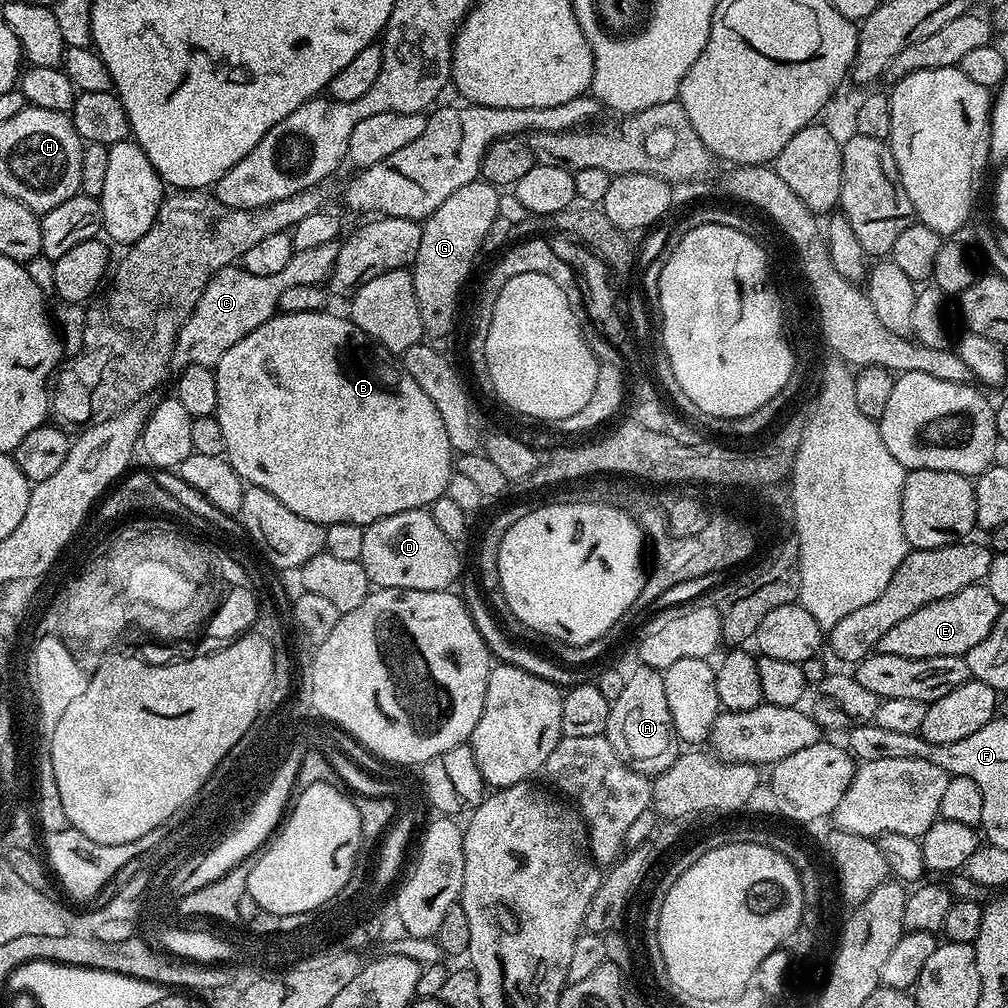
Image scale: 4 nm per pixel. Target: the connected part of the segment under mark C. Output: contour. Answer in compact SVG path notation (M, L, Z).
M336 240L325 242L323 246L314 246L311 250L293 251L290 262L278 270L278 274L250 274L242 266L229 266L218 270L214 278L202 290L202 298L194 306L188 321L180 328L176 336L176 351L172 353L172 362L177 369L189 364L207 364L214 366L234 346L234 342L242 342L250 330L258 330L262 322L277 315L282 290L290 286L323 285L332 275L332 267L340 253L341 245Z

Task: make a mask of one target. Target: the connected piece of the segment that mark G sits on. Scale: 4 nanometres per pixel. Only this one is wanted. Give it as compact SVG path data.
M477 178L475 180L471 180L471 182L466 186L462 186L462 190L454 190L454 194L450 194L450 198L446 198L446 202L442 202L442 206L438 206L438 210L434 210L432 213L430 213L427 220L423 221L422 246L418 246L418 258L410 266L410 271L412 273L412 281L414 282L414 291L418 291L419 293L418 310L422 314L422 326L424 327L425 333L435 333L441 338L449 337L452 334L449 329L449 324L452 323L452 307L455 303L456 288L459 287L460 281L464 279L464 273L469 273L471 268L473 268L477 263L476 255L478 257L481 255L486 234L490 234L492 223L494 223L497 216L500 214L500 197L501 193L498 191L497 185L490 184L483 178Z

